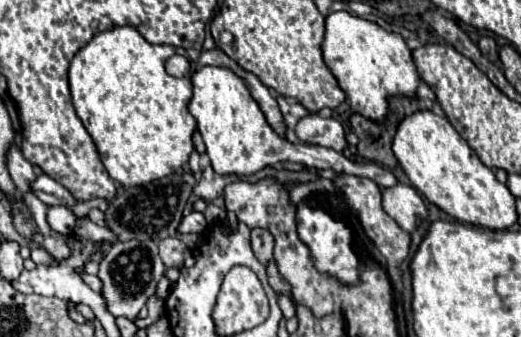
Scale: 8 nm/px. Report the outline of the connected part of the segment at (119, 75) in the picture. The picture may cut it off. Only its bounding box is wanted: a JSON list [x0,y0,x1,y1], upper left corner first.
[69,26,195,186]

